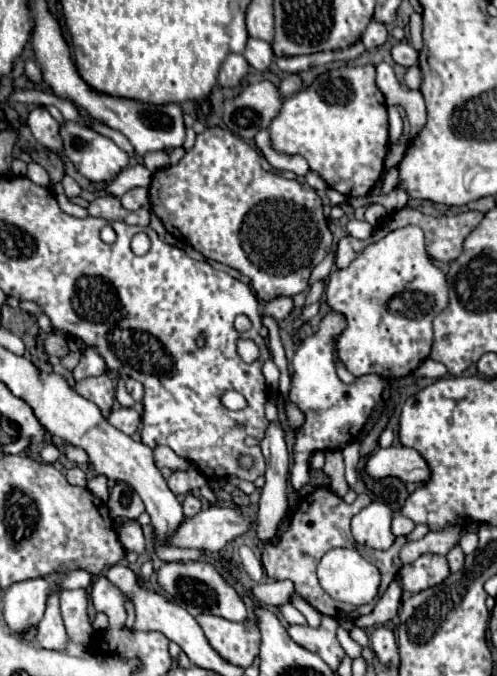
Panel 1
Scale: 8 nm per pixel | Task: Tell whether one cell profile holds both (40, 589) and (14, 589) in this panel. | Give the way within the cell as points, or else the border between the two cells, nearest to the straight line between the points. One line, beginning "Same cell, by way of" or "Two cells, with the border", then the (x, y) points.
Same cell, by way of (27, 593)

